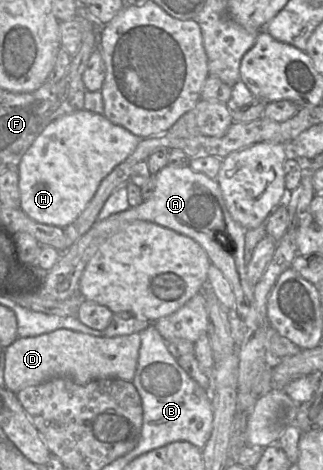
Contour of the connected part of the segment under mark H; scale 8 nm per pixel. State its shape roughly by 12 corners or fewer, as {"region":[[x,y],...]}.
{"region":[[87,110],[18,165],[20,208],[61,228],[143,139]]}

